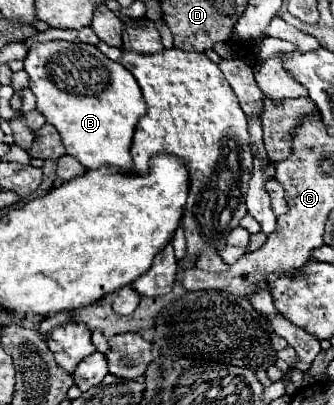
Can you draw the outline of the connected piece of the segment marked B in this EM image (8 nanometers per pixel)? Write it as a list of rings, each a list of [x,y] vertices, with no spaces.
[[[63,40],[33,44],[23,64],[29,74],[29,88],[37,98],[35,110],[57,128],[67,154],[87,170],[109,166],[131,174],[129,148],[135,126],[145,116],[145,102],[133,74],[109,60],[97,46]]]

